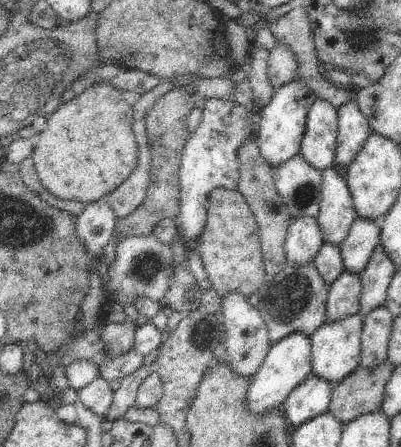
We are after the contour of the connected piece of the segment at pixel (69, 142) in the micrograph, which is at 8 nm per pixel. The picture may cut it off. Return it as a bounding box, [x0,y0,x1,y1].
[31,84,139,204]

